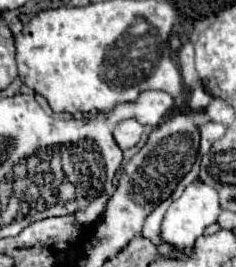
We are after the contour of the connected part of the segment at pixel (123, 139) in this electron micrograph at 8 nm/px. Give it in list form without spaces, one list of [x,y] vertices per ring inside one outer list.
[[[126,119],[126,121],[118,123],[118,127],[114,129],[114,141],[116,141],[118,147],[124,151],[124,149],[134,147],[134,145],[140,141],[142,133],[144,133],[144,127],[142,127],[138,121]]]

